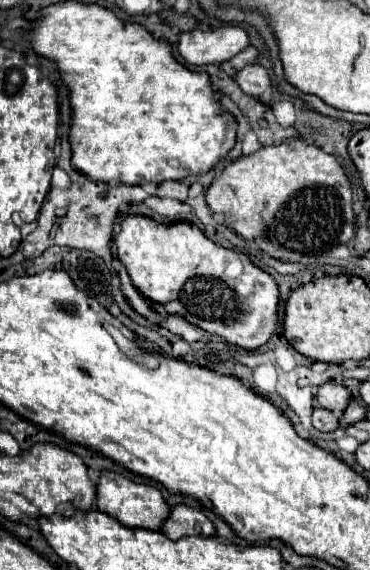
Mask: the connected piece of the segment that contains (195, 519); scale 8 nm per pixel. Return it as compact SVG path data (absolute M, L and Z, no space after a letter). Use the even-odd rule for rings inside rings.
M176 504L162 522L162 532L172 540L182 536L214 536L214 526L200 510L194 510L186 504Z

